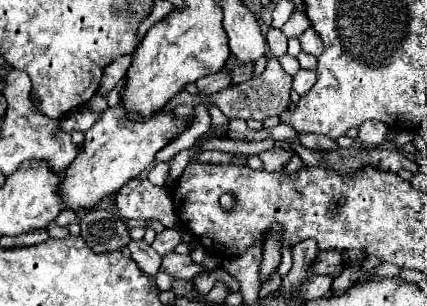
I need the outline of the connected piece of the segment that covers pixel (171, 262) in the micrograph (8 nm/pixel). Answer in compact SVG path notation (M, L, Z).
M169 253L163 257L163 269L169 275L177 275L185 281L193 281L199 273L207 273L207 269L203 269L201 265L191 261L191 255L177 255L177 253Z

